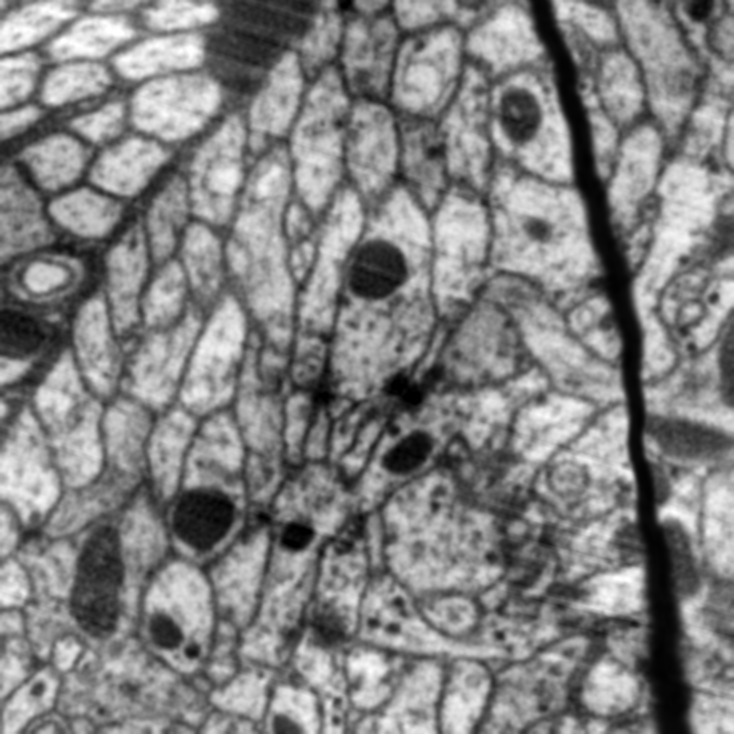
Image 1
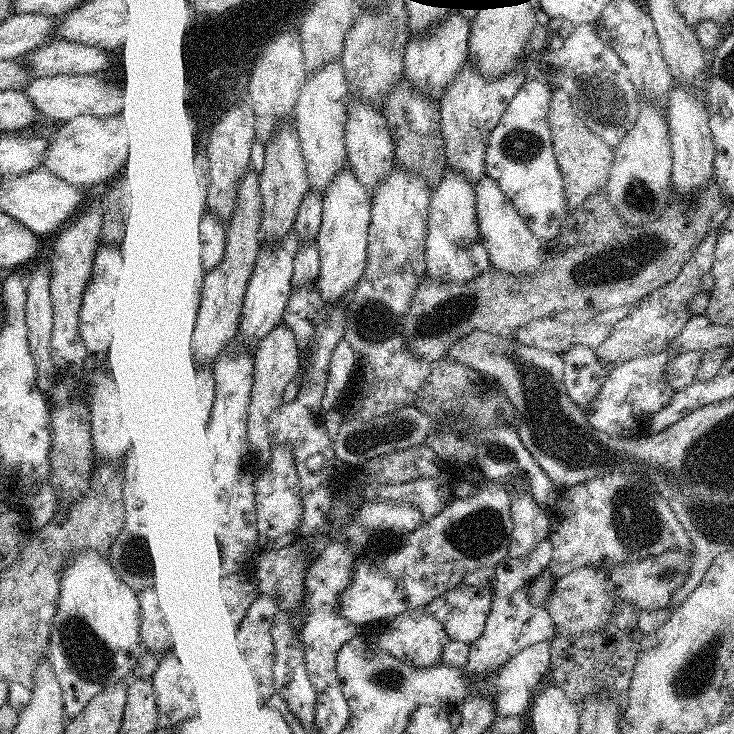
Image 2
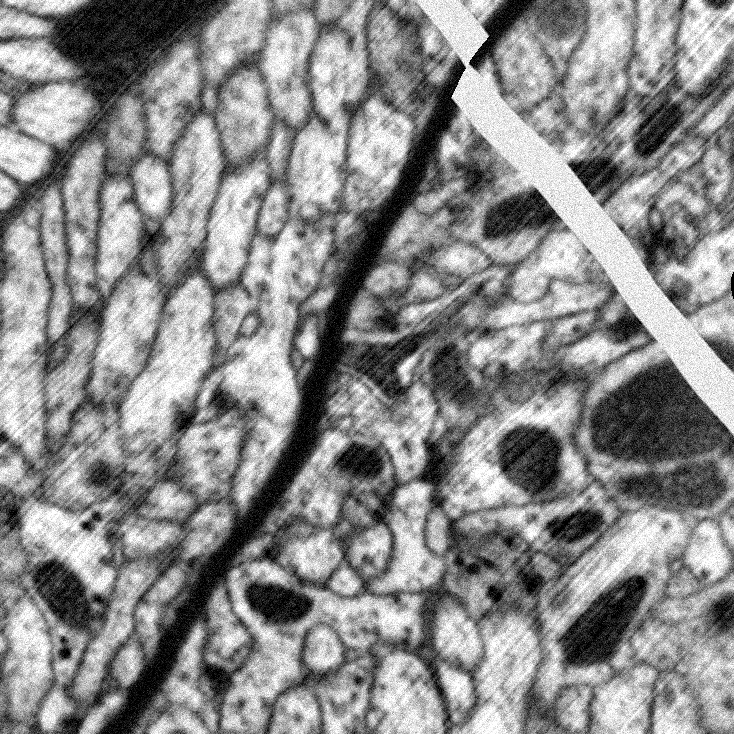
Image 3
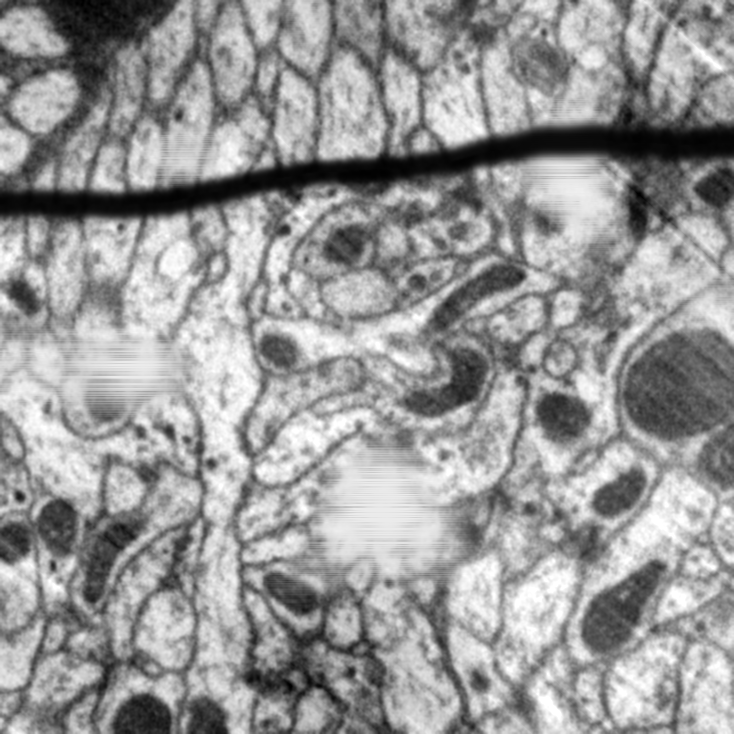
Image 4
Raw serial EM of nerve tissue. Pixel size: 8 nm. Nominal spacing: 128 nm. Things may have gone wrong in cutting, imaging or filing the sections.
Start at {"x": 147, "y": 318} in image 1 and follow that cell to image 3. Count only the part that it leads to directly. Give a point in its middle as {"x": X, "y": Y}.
{"x": 121, "y": 232}

